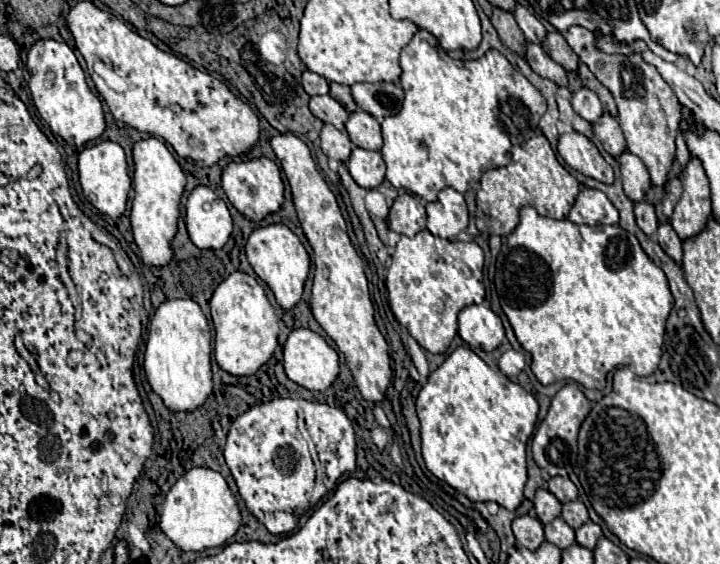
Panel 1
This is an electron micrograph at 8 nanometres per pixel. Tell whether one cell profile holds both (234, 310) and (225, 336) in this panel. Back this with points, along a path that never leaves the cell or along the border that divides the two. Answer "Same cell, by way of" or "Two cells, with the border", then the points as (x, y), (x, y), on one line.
Same cell, by way of (228, 323)

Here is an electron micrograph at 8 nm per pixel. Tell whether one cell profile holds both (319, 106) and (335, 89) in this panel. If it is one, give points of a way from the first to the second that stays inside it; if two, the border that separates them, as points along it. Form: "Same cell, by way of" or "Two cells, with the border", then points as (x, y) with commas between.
Two cells, with the border (329, 94), (332, 96), (332, 99), (338, 101), (338, 103), (340, 103), (340, 105), (342, 105), (342, 107), (344, 107), (344, 109), (349, 114)

